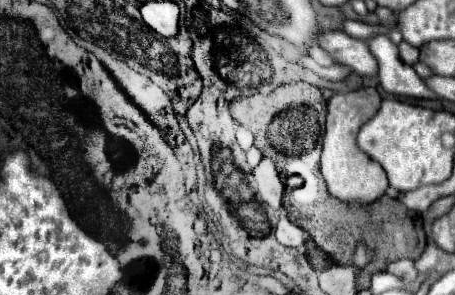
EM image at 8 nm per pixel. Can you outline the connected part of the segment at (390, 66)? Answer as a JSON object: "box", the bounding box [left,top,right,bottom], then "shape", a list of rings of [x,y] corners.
{"box":[369,34,437,98],"shape":[[[387,34],[373,36],[369,40],[369,50],[377,60],[377,78],[385,92],[411,98],[437,98],[425,88],[425,82],[417,72],[399,58],[399,48]]]}

